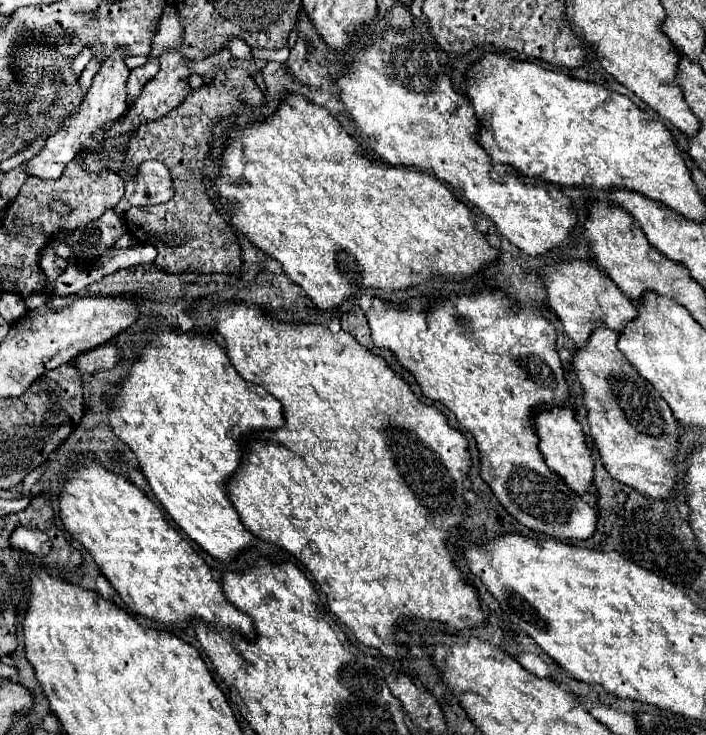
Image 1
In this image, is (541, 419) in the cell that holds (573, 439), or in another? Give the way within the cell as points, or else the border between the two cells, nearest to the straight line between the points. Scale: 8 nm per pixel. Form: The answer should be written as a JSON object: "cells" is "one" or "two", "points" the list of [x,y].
{"cells":"one","points":[[578,437],[560,427]]}

